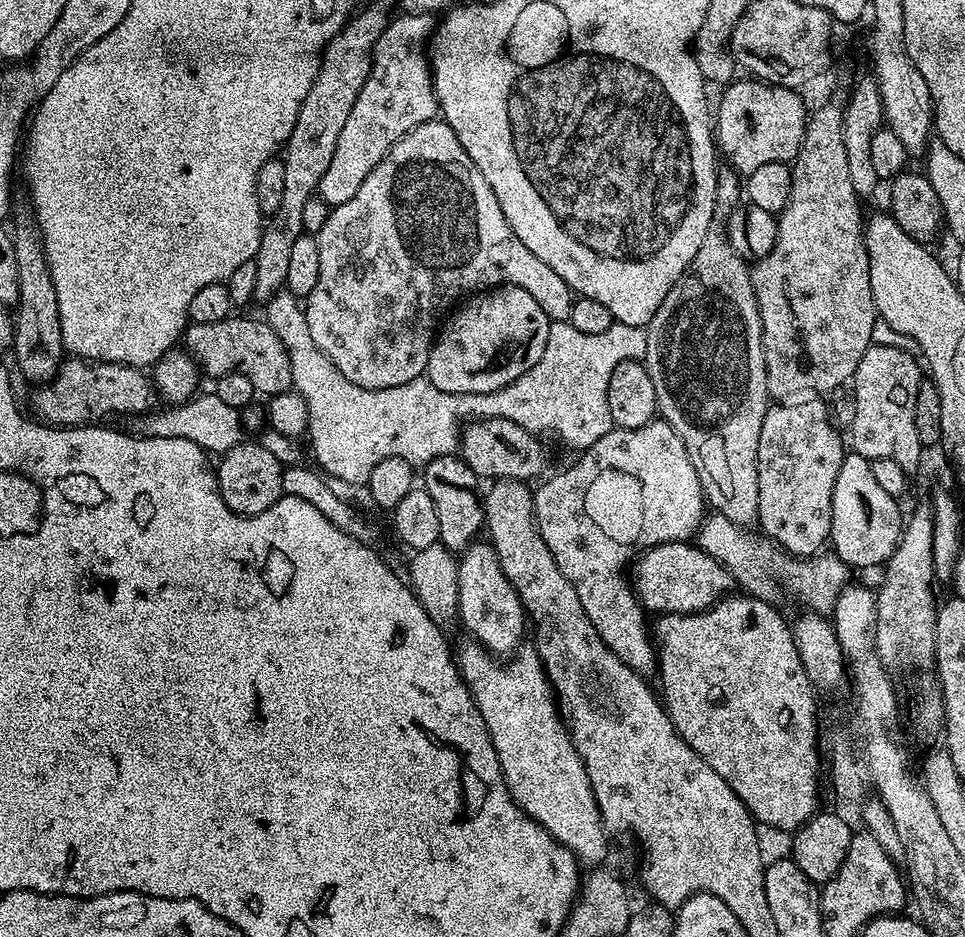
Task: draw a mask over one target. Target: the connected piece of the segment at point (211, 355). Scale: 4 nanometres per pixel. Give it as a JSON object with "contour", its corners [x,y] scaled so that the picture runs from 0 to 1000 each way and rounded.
{"contour":[[[241,335],[235,342],[221,346],[196,345],[189,363],[195,366],[193,371],[199,383],[209,391],[215,400],[217,397],[220,403],[250,397],[259,403],[266,419],[275,418],[278,425],[303,414],[301,378],[277,340],[256,342],[253,337]]]}

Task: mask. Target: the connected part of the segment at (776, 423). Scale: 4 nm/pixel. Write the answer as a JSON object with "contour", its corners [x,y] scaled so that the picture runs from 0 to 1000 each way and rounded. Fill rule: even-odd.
{"contour":[[[833,425],[830,431],[825,429],[804,429],[797,434],[794,446],[790,446],[790,463],[785,466],[785,552],[787,562],[795,575],[803,578],[811,588],[826,594],[837,596],[851,588],[850,585],[859,580],[862,567],[860,566],[860,553],[862,552],[862,528],[864,527],[864,514],[868,514],[868,502],[873,502],[873,493],[877,486],[877,470],[870,466],[868,458],[862,454],[858,445],[858,435],[850,425]]]}

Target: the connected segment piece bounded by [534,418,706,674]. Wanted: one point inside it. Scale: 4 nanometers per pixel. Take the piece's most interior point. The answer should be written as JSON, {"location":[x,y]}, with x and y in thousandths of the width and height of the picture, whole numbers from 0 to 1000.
{"location":[659,521]}

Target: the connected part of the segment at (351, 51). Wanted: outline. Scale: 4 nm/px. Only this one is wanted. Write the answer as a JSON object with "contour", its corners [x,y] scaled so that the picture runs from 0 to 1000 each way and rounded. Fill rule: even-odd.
{"contour":[[[381,4],[376,9],[377,5],[336,51],[330,64],[327,82],[321,92],[321,100],[317,100],[317,105],[311,110],[305,139],[301,139],[301,147],[292,159],[296,195],[292,217],[273,240],[269,250],[269,261],[263,279],[267,288],[264,315],[266,321],[281,320],[296,304],[296,291],[305,258],[310,252],[316,251],[313,224],[316,223],[317,216],[328,208],[334,186],[338,186],[338,180],[346,170],[346,160],[350,156],[351,145],[354,144],[354,134],[359,134],[359,126],[363,126],[367,108],[371,100],[375,100],[375,92],[379,92],[388,49],[404,25],[400,5]]]}

